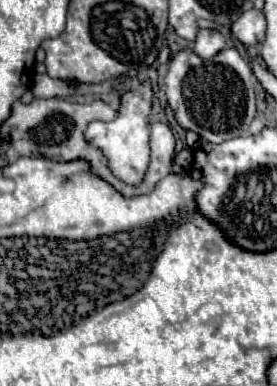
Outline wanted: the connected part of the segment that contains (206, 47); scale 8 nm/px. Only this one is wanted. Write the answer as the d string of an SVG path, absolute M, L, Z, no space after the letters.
M200 30L198 38L194 42L194 52L202 60L208 60L208 58L216 56L224 48L226 48L226 40L218 30Z

